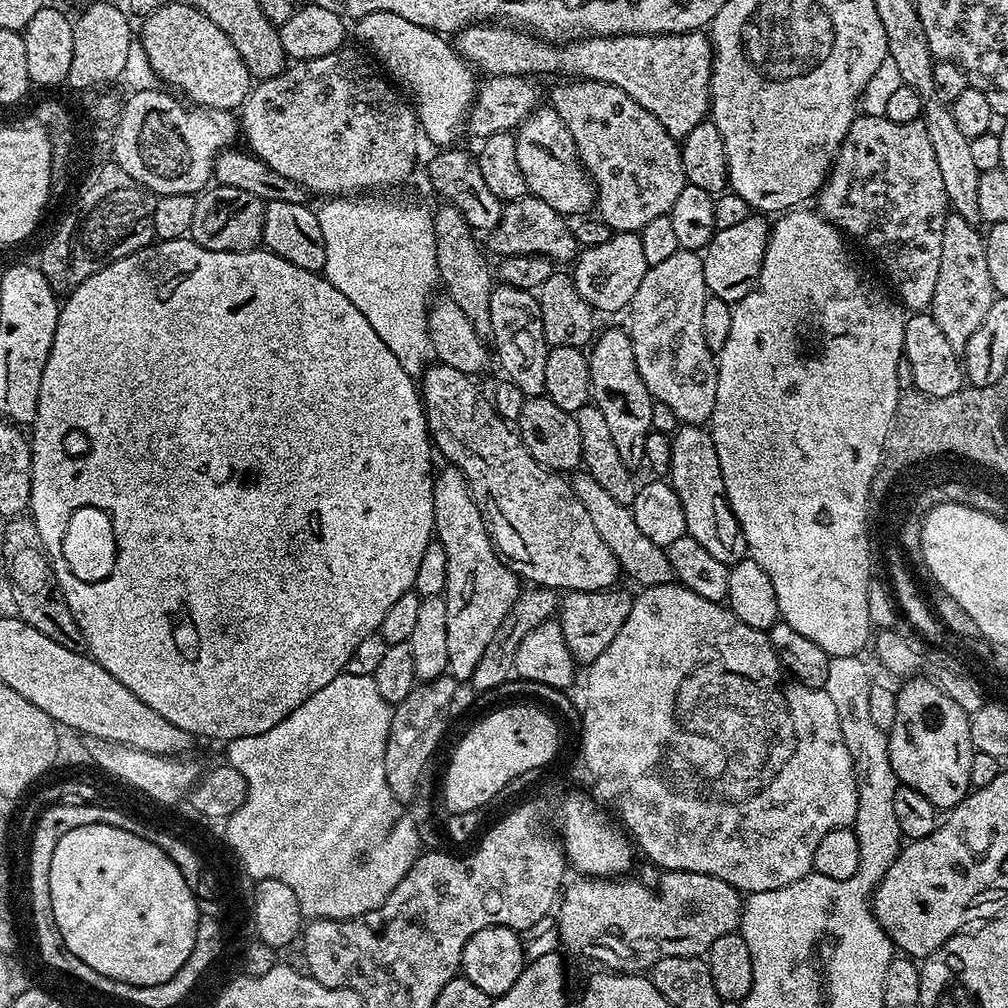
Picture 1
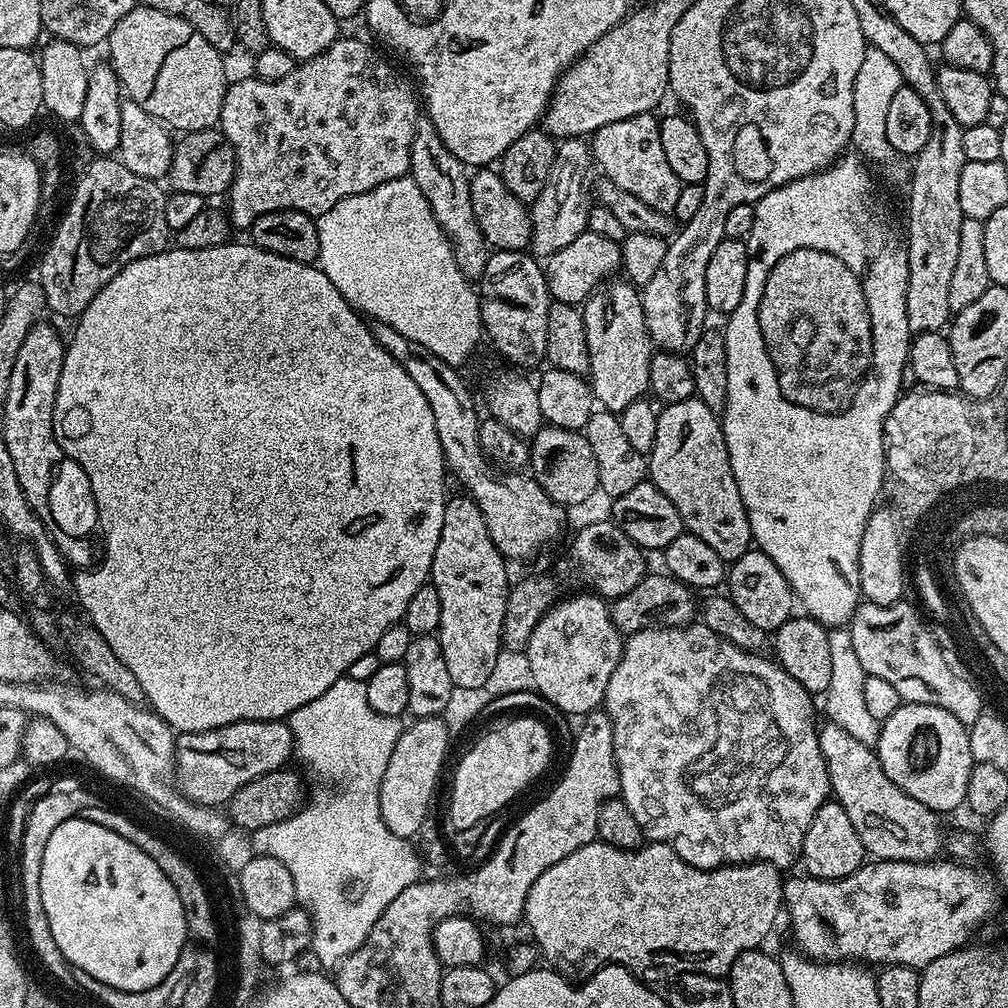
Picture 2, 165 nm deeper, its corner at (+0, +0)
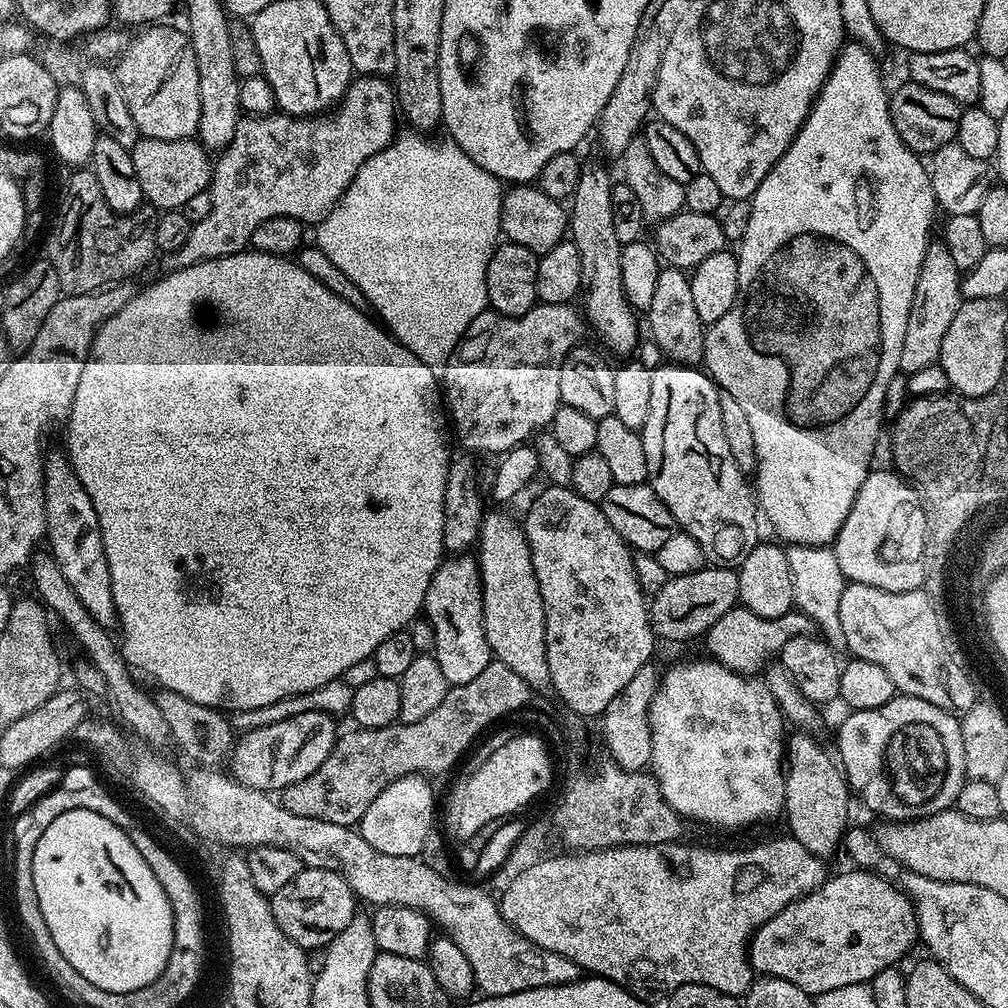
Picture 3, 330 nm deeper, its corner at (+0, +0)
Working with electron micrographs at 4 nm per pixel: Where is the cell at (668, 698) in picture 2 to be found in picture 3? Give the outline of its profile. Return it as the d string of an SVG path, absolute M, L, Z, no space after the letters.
M711 658L688 660L685 664L676 664L660 677L660 684L648 707L648 721L652 731L652 762L650 771L662 790L662 798L685 821L697 820L700 824L713 824L716 828L748 828L751 824L760 824L763 820L772 820L784 810L784 777L786 775L786 721L776 699L768 693L768 685L763 679L753 678L743 672L735 672Z

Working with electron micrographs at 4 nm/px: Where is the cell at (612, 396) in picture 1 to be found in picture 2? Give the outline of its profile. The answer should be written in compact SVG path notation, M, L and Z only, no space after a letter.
M612 283L597 288L584 301L582 311L586 322L586 346L590 346L588 376L592 395L601 409L618 414L626 410L630 402L641 399L648 392L654 345L637 285Z

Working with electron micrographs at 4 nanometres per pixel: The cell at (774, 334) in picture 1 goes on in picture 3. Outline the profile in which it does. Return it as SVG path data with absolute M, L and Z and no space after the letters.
M857 42L845 43L841 47L840 53L836 55L836 62L833 64L830 74L822 86L822 90L816 96L816 101L812 104L812 109L806 118L806 122L798 130L794 142L790 142L786 154L782 154L782 158L778 158L778 162L770 170L770 174L766 174L766 178L762 178L758 190L750 198L752 205L750 222L746 226L744 239L739 241L738 244L741 253L743 253L742 251L748 253L738 259L738 294L736 295L736 301L732 309L726 314L722 314L722 318L718 318L718 322L714 322L704 334L703 367L723 391L730 393L741 404L742 410L746 413L746 418L750 422L750 431L754 434L754 454L756 455L754 495L758 501L759 511L762 513L763 519L765 516L772 523L773 530L781 536L779 539L781 541L788 540L787 543L789 545L831 545L836 539L838 530L842 530L842 522L846 522L846 514L850 514L851 507L854 506L854 500L858 496L859 487L862 486L863 480L867 478L870 469L873 467L872 455L876 452L876 439L880 436L880 424L882 425L884 420L886 385L890 383L890 378L894 378L900 372L902 338L906 338L906 318L910 318L910 302L914 302L914 286L918 282L918 270L922 270L922 258L926 258L926 250L934 240L934 236L932 236L932 215L937 215L938 209L925 161L917 153L912 152L910 146L906 146L906 142L902 142L902 138L898 138L898 130L894 130L894 122L888 109L890 92L889 89L884 89L884 80L880 77L880 68L876 65L876 60L872 56L875 55Z

